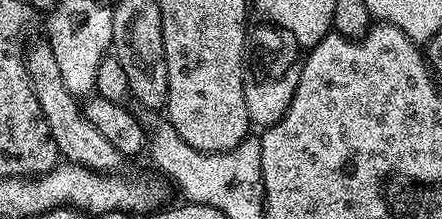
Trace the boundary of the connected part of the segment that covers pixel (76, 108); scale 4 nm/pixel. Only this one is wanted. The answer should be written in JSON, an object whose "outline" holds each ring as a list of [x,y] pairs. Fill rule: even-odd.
{"outline":[[[40,42],[33,48],[31,45],[26,52],[26,63],[34,94],[38,98],[38,104],[42,106],[42,114],[50,126],[50,134],[61,157],[69,164],[81,164],[95,172],[117,171],[122,163],[120,152],[114,150],[114,142],[109,142],[99,130],[94,130],[94,124],[84,116],[81,101],[74,94],[70,94],[70,90],[66,90],[66,81],[62,79],[51,46],[47,42]]]}

